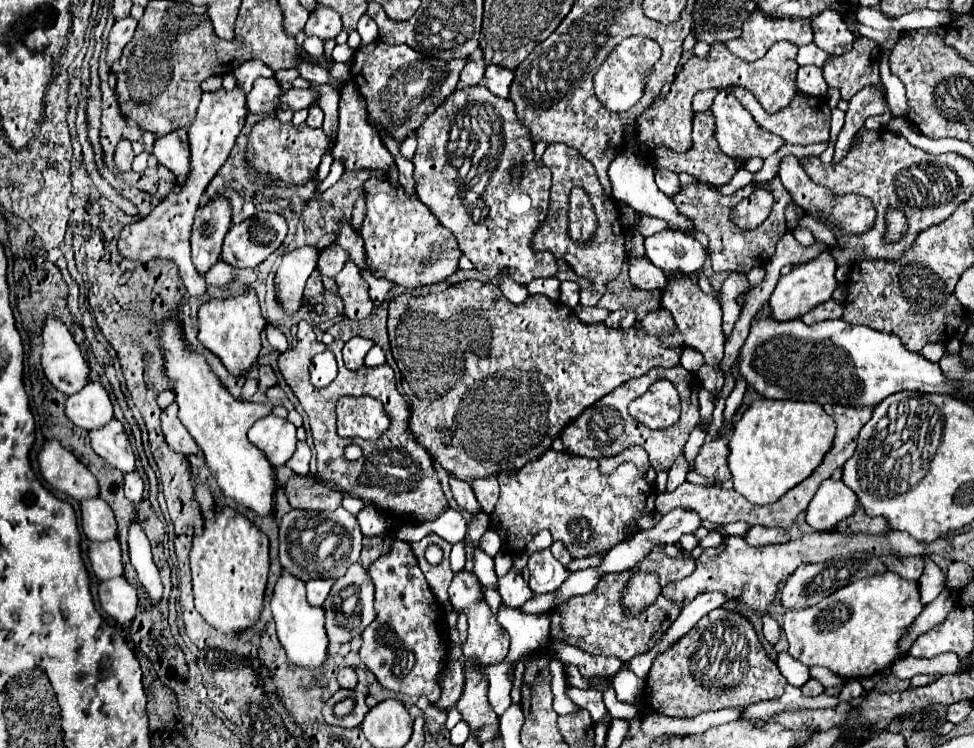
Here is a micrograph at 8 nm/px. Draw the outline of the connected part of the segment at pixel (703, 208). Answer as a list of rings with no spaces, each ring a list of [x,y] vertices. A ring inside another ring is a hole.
[[[776,178],[768,180],[768,182],[750,182],[746,188],[736,190],[730,196],[720,194],[718,188],[714,188],[712,184],[702,184],[698,180],[694,180],[688,186],[682,186],[682,192],[678,192],[678,196],[672,196],[672,202],[676,204],[678,212],[682,212],[684,216],[690,216],[694,230],[696,232],[704,232],[708,236],[708,254],[712,258],[712,266],[716,272],[750,272],[754,266],[764,266],[770,256],[776,250],[776,242],[782,238],[782,234],[786,232],[786,206],[792,202],[790,194],[786,192],[786,188],[782,186],[782,182]],[[754,186],[764,186],[772,196],[774,196],[774,206],[772,206],[772,214],[762,222],[762,226],[754,228],[754,230],[740,230],[738,226],[734,226],[734,222],[730,220],[730,212],[734,208],[734,204],[740,202],[740,194],[750,194],[754,190]]]

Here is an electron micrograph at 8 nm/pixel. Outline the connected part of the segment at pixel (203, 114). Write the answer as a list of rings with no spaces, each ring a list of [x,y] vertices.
[[[234,88],[234,90],[216,90],[216,92],[204,92],[194,124],[188,126],[188,140],[190,140],[190,176],[186,182],[178,188],[174,188],[156,208],[146,218],[140,218],[120,232],[120,242],[118,250],[124,258],[134,260],[134,262],[148,262],[152,258],[164,258],[172,260],[178,270],[180,278],[188,290],[190,296],[200,296],[206,292],[206,280],[200,276],[190,262],[190,228],[194,214],[200,206],[200,196],[206,190],[208,182],[216,176],[220,166],[226,162],[236,136],[240,134],[246,118],[246,98],[244,94]]]

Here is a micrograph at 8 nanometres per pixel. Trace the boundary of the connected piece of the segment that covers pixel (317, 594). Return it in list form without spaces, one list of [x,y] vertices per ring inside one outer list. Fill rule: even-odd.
[[[310,580],[306,582],[306,590],[308,590],[308,602],[312,606],[322,606],[330,588],[332,588],[332,580]]]

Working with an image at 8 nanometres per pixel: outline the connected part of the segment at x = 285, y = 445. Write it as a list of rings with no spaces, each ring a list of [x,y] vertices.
[[[268,414],[260,418],[248,432],[248,438],[266,452],[270,462],[274,466],[286,464],[298,444],[296,438],[296,426],[288,418],[278,418],[274,414]]]

